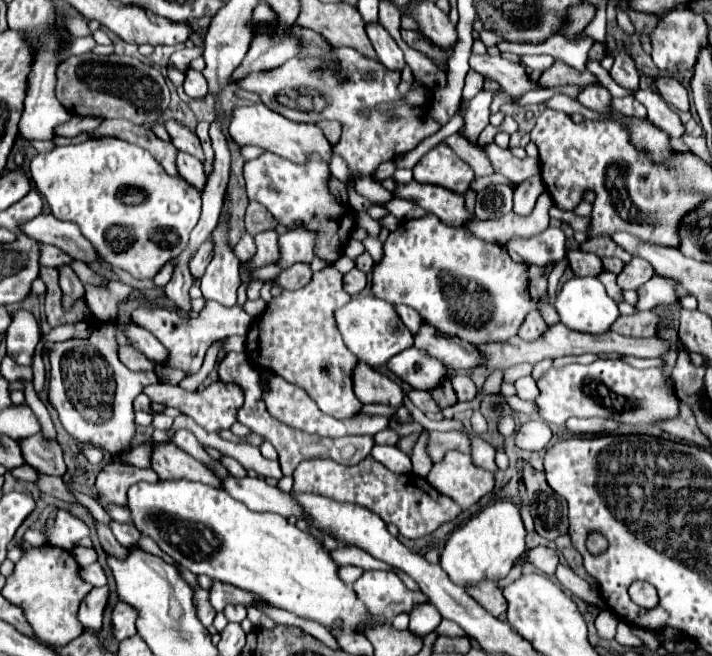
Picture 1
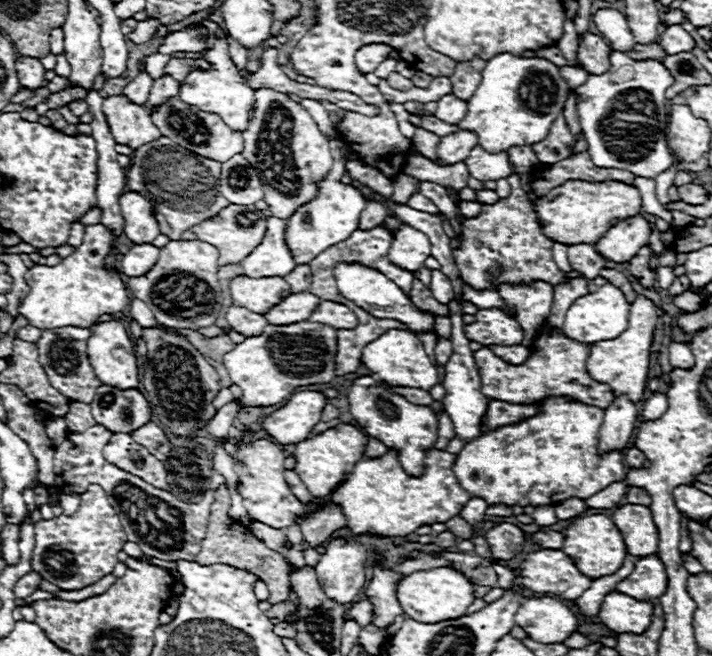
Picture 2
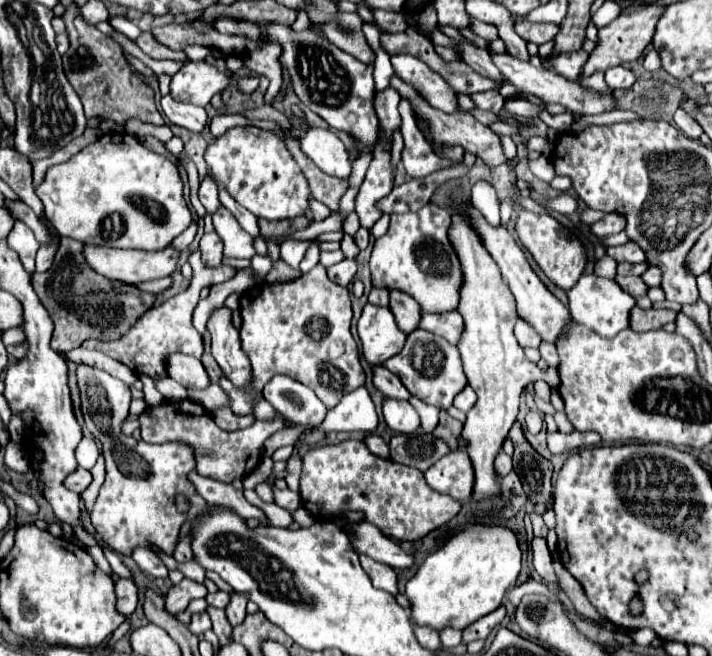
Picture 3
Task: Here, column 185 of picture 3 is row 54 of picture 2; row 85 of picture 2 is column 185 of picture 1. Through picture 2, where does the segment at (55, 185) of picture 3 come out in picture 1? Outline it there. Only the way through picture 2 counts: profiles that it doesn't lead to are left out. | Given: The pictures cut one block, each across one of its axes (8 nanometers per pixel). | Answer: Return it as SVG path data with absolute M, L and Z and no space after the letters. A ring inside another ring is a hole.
M104 136L104 138L92 138L88 142L82 142L82 144L68 144L68 146L58 146L54 148L52 152L44 152L44 154L36 154L30 162L30 176L32 176L32 182L34 182L34 188L36 192L46 200L50 212L58 218L58 220L72 220L72 222L78 222L84 238L88 238L94 248L98 248L98 254L100 258L110 264L110 266L116 266L116 268L122 268L126 272L130 272L134 278L138 280L146 280L146 278L154 278L156 272L168 262L168 260L174 260L178 258L178 254L186 248L186 242L188 242L188 236L192 232L192 228L196 226L198 218L200 218L200 192L194 190L194 186L190 186L186 180L182 178L172 178L166 174L166 170L162 168L162 164L150 154L146 152L144 148L140 146L134 146L126 140L120 140L120 138L114 138L114 136Z

